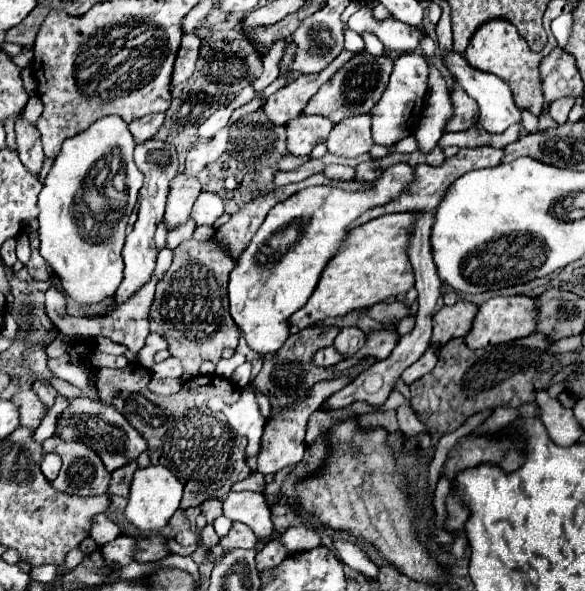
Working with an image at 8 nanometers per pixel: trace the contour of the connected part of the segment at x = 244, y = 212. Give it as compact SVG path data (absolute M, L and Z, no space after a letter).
M324 174L310 176L310 178L302 180L302 182L296 182L296 184L288 184L288 186L276 188L274 192L268 192L268 194L264 194L264 196L256 196L252 202L248 202L246 206L242 206L236 214L232 214L232 218L230 218L226 224L222 224L222 226L216 230L216 234L214 234L216 240L218 240L222 246L226 246L226 250L228 250L230 256L232 256L232 260L238 260L238 256L240 256L240 254L244 252L244 248L250 244L254 232L260 228L260 224L264 222L264 218L266 218L266 214L268 214L268 210L270 210L272 206L276 206L278 202L290 198L292 194L296 194L296 192L308 188L308 186L322 186L322 184L324 184L324 186L336 186L336 188L348 190L348 192L358 192L358 190L368 190L368 188L372 188L372 184L368 184L368 182L360 182L360 180L350 180L350 182L344 180L344 182L342 182L342 180L328 180Z

